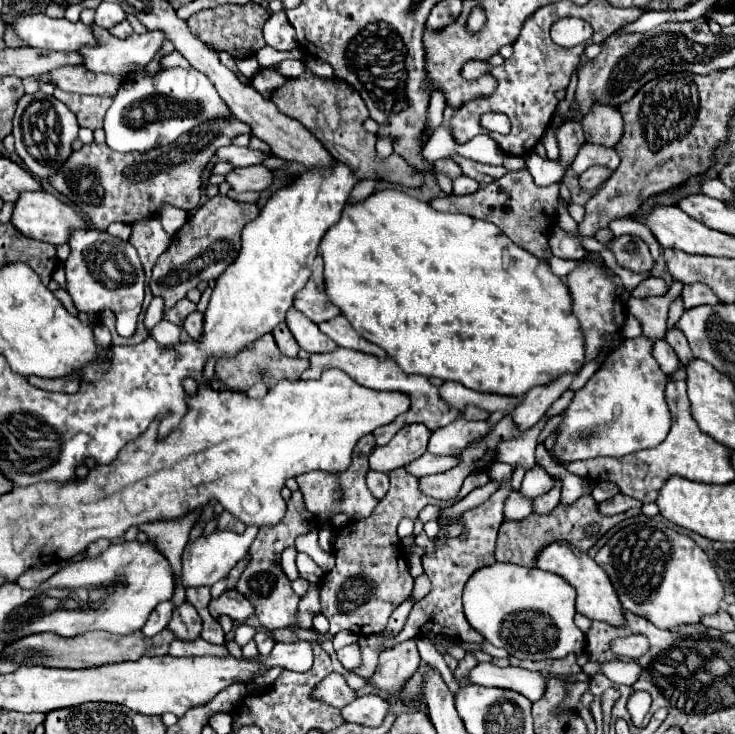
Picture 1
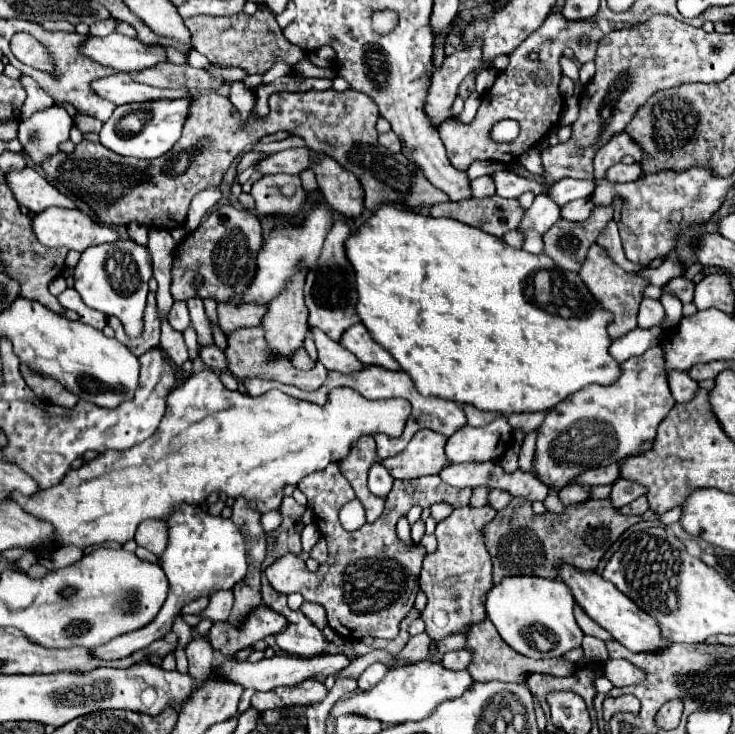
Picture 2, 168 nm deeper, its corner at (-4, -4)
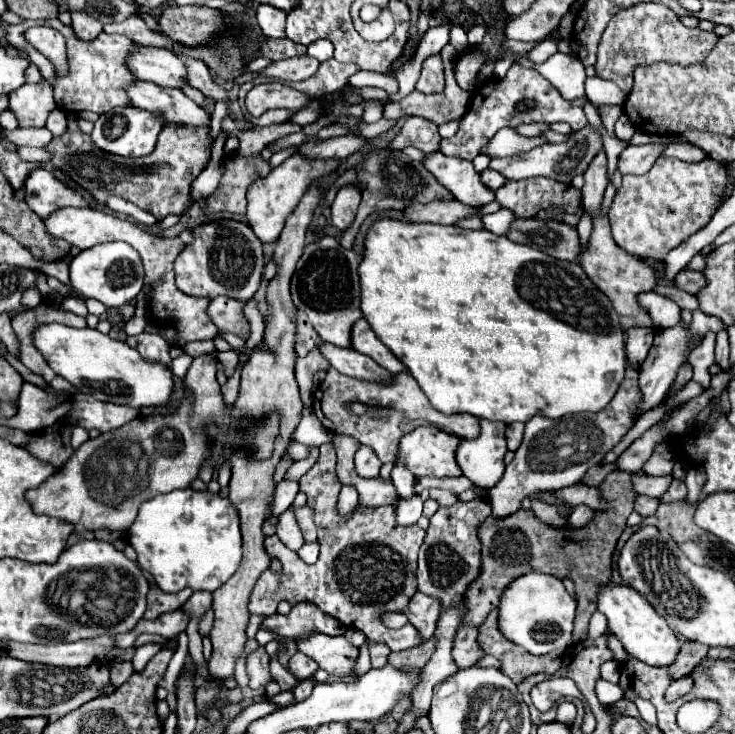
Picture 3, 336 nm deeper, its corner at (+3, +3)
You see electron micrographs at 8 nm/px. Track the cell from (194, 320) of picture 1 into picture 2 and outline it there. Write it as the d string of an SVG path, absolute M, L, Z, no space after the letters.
M217 346L201 348L201 354L199 356L213 370L227 370L227 358L225 358L225 354Z

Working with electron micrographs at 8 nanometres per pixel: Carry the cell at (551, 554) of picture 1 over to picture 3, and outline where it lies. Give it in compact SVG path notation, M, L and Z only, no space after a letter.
M614 583L602 585L598 589L596 603L598 603L598 611L604 613L608 619L608 629L620 639L620 643L632 657L638 657L640 661L656 667L674 663L680 649L678 637L666 625L664 617L658 615L652 609L652 605L644 597L640 597L634 589L630 589L628 585L614 585Z

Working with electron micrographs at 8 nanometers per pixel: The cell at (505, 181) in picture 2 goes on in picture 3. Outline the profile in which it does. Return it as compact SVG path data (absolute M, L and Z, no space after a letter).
M530 177L530 179L522 179L522 181L506 181L506 185L502 185L502 189L496 189L496 201L506 207L512 209L518 217L534 217L534 219L556 219L568 225L576 225L578 219L582 217L582 193L580 189L560 183L560 181L552 181L546 177Z

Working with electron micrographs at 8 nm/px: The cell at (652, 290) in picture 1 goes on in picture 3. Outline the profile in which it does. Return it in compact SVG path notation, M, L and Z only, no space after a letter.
M682 269L682 271L676 275L676 279L674 279L674 285L676 285L678 289L682 289L682 291L686 291L686 293L692 293L692 295L696 295L698 289L700 289L704 283L706 283L706 279L702 277L700 271L688 271L688 269Z

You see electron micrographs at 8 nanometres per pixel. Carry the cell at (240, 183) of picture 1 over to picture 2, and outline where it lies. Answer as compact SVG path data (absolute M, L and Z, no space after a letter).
M291 174L263 176L253 184L251 196L255 198L255 210L259 216L293 216L307 200L301 178Z

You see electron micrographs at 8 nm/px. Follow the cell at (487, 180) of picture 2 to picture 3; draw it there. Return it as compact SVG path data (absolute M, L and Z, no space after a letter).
M484 169L482 173L480 173L480 179L482 179L482 183L488 187L488 189L492 189L492 191L496 191L500 185L504 185L504 181L506 181L506 177L502 177L500 173L494 173L494 169Z

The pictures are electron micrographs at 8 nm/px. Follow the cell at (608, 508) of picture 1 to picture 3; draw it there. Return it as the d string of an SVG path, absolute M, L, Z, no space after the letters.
M638 495L636 501L634 501L634 511L640 513L642 517L648 517L658 509L658 505L660 505L658 499L652 499L652 497L646 497L646 495Z

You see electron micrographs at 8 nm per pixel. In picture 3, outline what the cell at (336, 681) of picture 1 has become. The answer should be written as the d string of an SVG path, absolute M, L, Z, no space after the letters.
M263 646L252 655L248 655L248 675L250 675L250 687L260 689L274 681L270 675L270 657Z

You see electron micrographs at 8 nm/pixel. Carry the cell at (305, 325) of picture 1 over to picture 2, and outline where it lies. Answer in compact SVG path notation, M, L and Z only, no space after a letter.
M311 328L311 334L315 338L315 346L319 350L319 362L333 372L343 372L343 374L351 374L357 372L361 368L365 368L357 356L353 356L349 350L345 350L339 342L333 342L329 336L325 336L325 332L321 332L319 328Z

